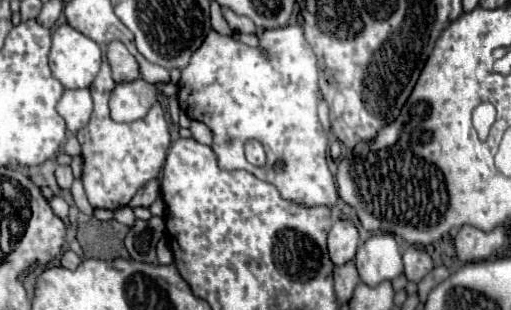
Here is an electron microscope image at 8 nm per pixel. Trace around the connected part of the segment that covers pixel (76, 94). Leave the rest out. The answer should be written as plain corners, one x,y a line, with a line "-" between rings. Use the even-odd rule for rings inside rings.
87,88
83,90
65,90
57,102
57,112
65,120
69,132
81,130
91,118
93,102

